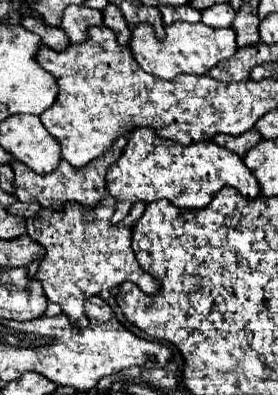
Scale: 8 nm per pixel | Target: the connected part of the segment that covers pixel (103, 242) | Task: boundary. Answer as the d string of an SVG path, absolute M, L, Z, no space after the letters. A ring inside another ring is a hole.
M68 202L66 210L50 210L42 208L36 216L26 220L28 236L44 246L46 256L40 262L36 272L36 280L42 282L42 290L48 302L54 302L62 308L62 312L70 318L70 322L78 328L88 326L88 318L84 314L84 300L100 294L102 290L112 290L122 282L134 282L142 292L156 294L158 282L140 268L134 252L132 252L132 226L144 214L146 204L136 202L130 214L118 222L116 226L102 220L84 222L84 208L76 202Z

